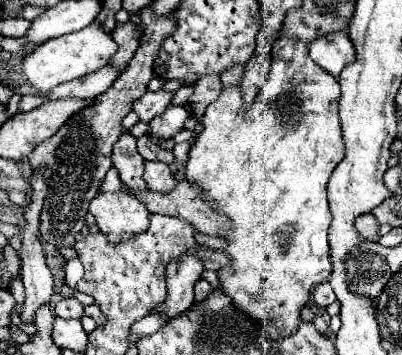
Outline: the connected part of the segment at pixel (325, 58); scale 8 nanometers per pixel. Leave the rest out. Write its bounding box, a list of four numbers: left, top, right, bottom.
[307,28,355,78]

